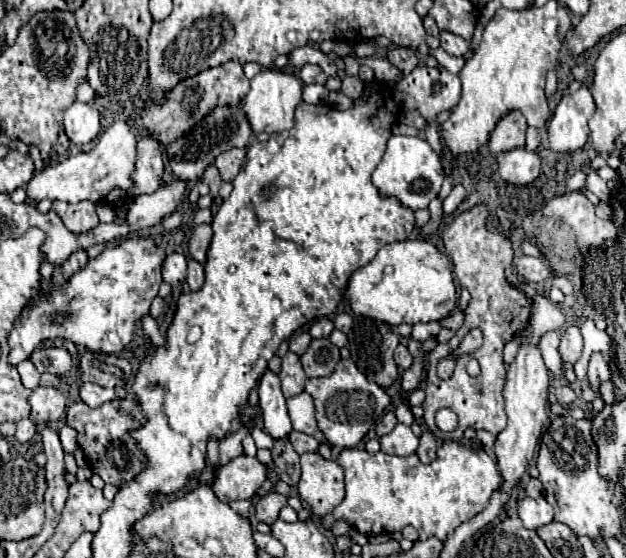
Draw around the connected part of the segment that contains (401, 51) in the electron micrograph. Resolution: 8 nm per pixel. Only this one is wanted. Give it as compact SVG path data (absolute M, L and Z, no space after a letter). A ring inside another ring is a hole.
M390 47L388 49L388 61L398 67L402 71L402 75L412 73L418 67L418 55L414 49L406 49L406 47Z

